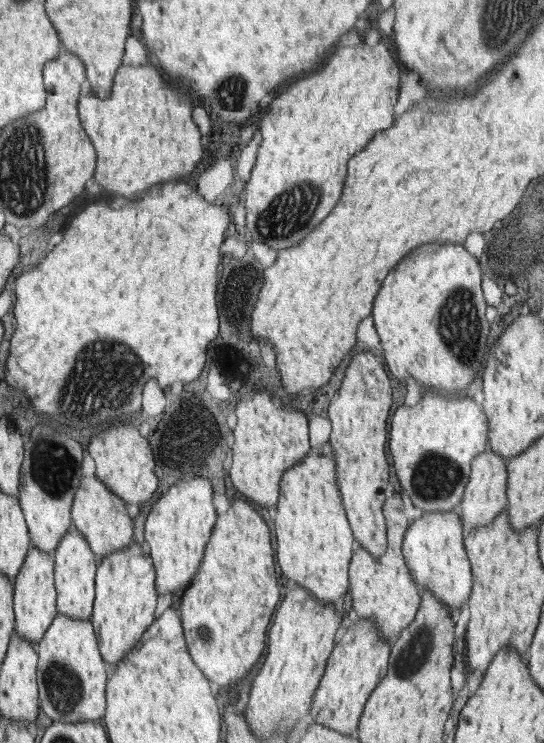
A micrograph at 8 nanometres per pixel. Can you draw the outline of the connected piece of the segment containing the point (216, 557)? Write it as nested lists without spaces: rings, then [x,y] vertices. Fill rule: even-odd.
[[[242,499],[232,500],[219,516],[219,522],[212,531],[211,542],[206,543],[203,562],[193,582],[185,589],[180,604],[180,613],[187,647],[198,667],[206,673],[208,680],[218,688],[238,684],[252,666],[260,660],[266,648],[266,632],[280,600],[272,538],[266,522],[260,514]]]

